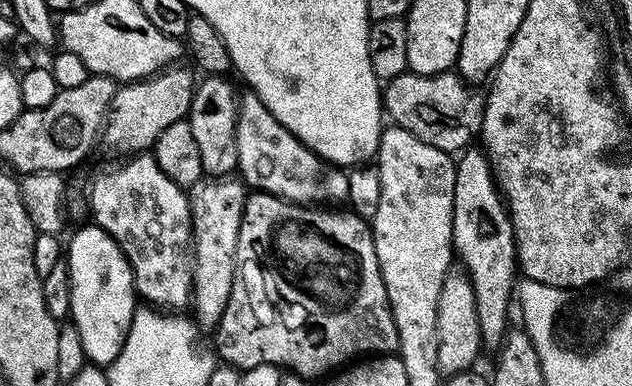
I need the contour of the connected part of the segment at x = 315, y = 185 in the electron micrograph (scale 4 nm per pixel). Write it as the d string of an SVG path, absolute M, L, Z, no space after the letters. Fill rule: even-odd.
M249 98L249 103L239 108L238 118L236 121L236 144L238 145L238 175L241 180L249 188L259 189L270 193L271 195L281 195L284 199L290 199L294 203L301 205L312 205L315 199L320 199L325 195L328 199L343 200L348 193L348 177L343 170L332 169L328 176L324 179L325 164L320 156L316 155L307 147L294 133L290 133L290 129L286 129L286 125L282 125L274 117L274 113L270 113L270 109L266 109L259 99Z

